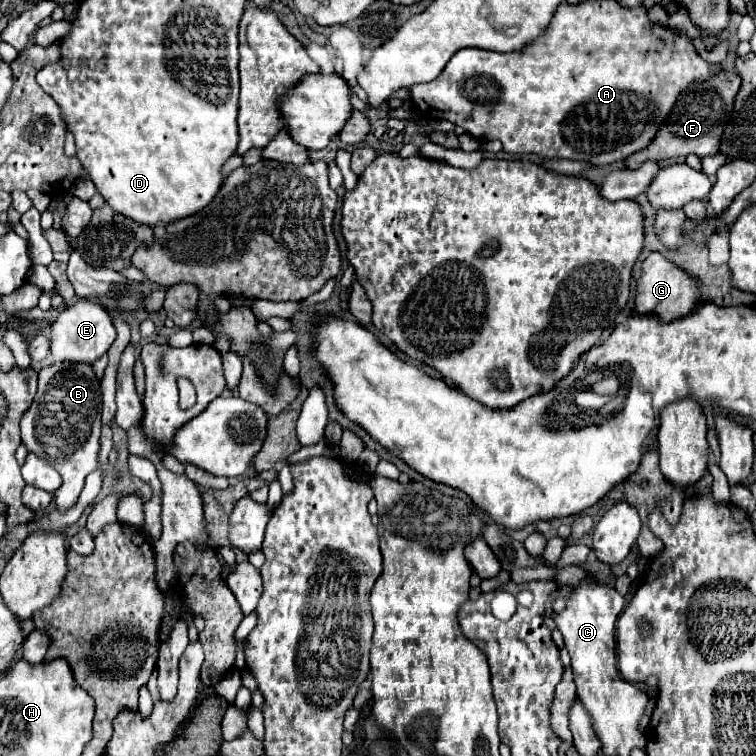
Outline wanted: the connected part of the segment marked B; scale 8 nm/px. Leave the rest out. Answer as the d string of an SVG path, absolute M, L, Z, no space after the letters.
M55 363L39 371L39 389L33 407L21 419L23 445L49 461L63 477L61 489L55 491L59 511L75 505L85 477L95 471L101 435L101 387L91 365L85 363Z

